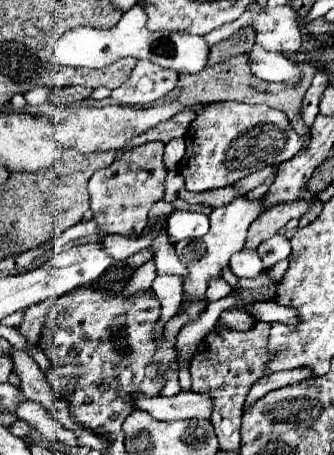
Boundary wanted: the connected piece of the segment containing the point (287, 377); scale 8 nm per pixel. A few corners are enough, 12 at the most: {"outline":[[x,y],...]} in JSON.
{"outline":[[306,367],[266,373],[246,399],[246,409],[272,389],[310,379]]}

